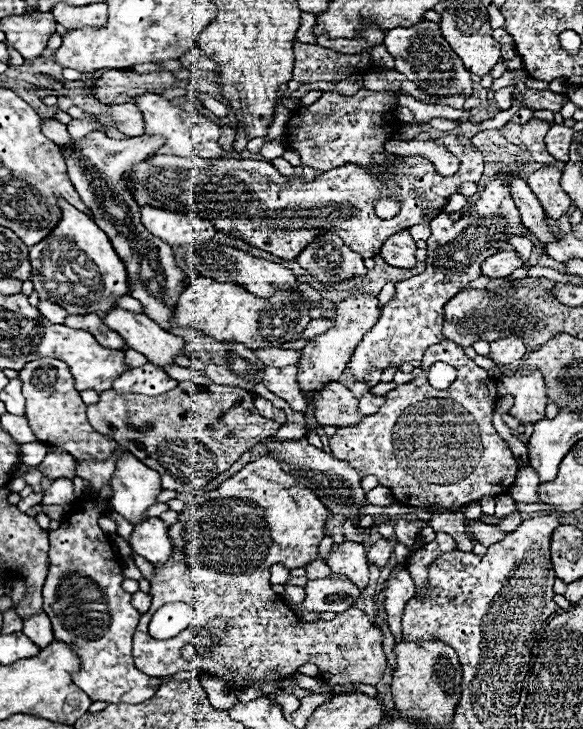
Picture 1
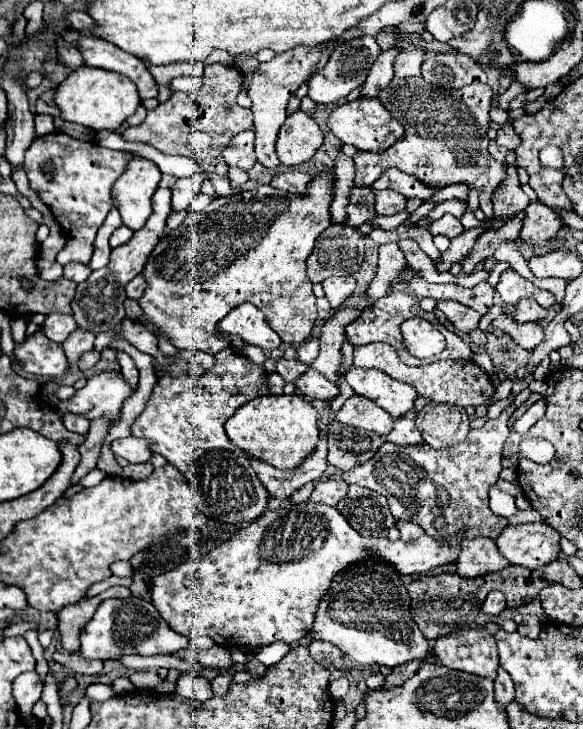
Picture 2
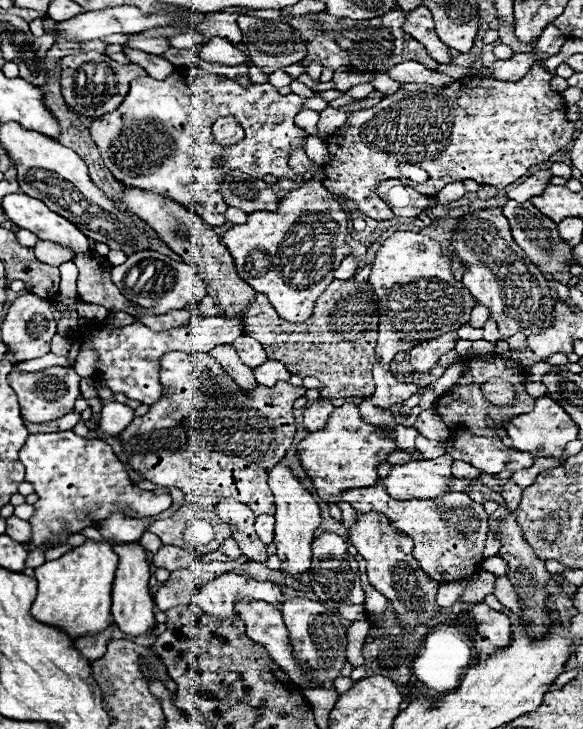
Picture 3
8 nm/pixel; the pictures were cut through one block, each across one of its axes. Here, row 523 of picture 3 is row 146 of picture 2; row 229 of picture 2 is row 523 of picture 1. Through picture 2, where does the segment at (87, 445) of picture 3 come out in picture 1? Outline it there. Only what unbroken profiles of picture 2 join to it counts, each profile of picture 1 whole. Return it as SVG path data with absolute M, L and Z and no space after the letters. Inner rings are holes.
M116 446L106 460L78 460L76 476L84 478L90 486L88 492L74 500L72 510L66 514L58 530L50 532L48 576L44 584L44 612L50 616L54 636L66 644L74 644L80 656L80 672L74 684L90 698L108 704L140 704L156 694L162 680L142 674L132 662L132 634L136 630L140 612L130 604L132 594L122 590L120 554L110 544L108 536L98 526L100 516L110 508L112 476L116 462L128 450ZM86 634L94 634L86 638Z

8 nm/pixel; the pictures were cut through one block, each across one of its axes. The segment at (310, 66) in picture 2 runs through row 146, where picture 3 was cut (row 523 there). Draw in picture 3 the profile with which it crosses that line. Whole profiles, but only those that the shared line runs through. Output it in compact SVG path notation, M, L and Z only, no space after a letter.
M260 514L256 518L256 532L264 544L272 544L274 542L274 516Z

